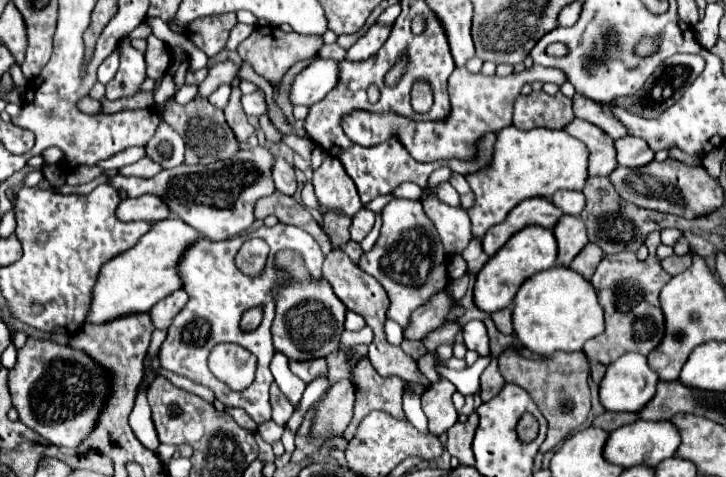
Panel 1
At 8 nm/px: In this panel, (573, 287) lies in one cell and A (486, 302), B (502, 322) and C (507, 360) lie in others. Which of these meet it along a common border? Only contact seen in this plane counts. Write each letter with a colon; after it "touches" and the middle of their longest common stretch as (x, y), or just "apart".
A: touches (527, 279)
B: touches (511, 319)
C: touches (562, 351)

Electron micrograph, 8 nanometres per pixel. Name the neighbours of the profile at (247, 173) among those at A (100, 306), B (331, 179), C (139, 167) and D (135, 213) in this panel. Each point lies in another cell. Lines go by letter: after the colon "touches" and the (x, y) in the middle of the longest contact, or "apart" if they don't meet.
A: touches (190, 225)
B: apart
C: touches (139, 175)
D: touches (159, 196)

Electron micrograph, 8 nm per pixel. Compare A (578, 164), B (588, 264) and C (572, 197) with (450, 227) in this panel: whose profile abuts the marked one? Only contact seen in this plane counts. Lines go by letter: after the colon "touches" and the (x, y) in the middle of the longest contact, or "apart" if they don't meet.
A: touches (470, 223)
B: apart
C: apart

